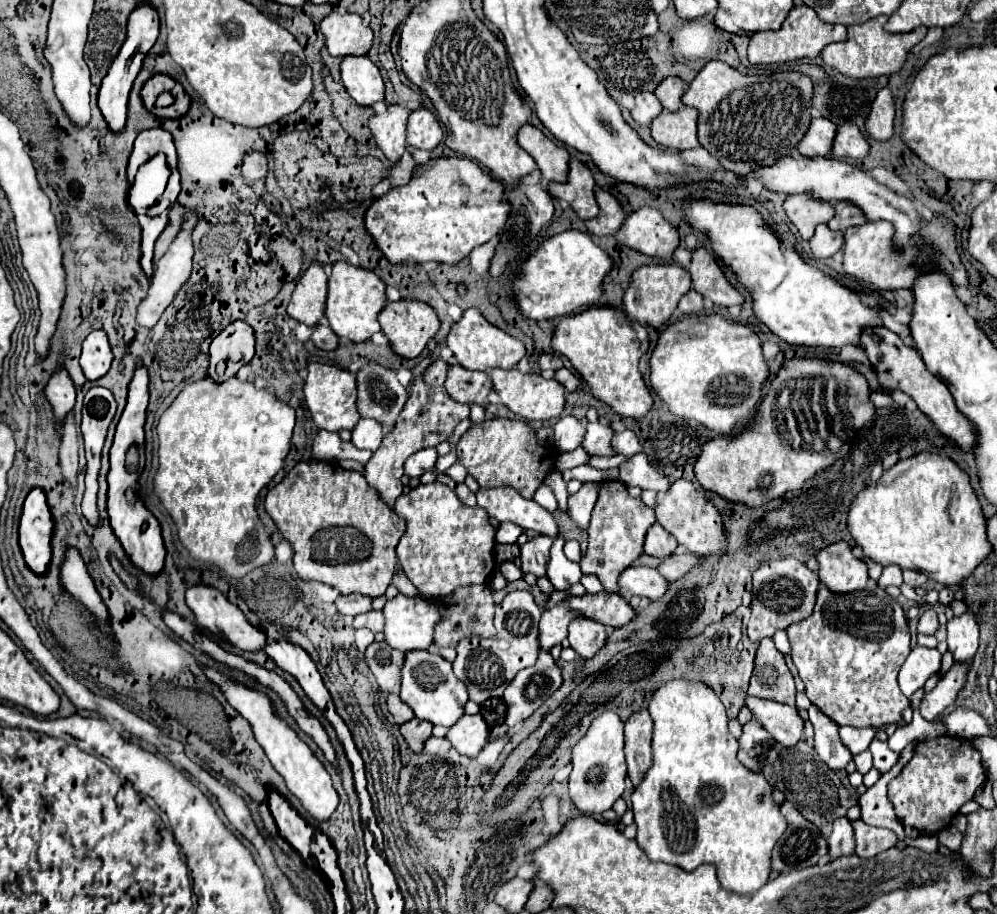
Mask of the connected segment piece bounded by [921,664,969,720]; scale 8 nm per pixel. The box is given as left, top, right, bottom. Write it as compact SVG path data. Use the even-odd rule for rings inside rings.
M953 664L953 668L937 682L937 686L923 696L923 700L921 700L921 716L925 720L935 720L937 716L943 714L943 710L947 710L953 704L957 692L965 684L967 672L969 672L967 666Z

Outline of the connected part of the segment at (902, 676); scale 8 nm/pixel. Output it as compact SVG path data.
M917 646L907 656L905 664L899 670L899 686L907 698L911 698L913 692L923 688L927 678L941 668L941 654L937 648L923 648Z

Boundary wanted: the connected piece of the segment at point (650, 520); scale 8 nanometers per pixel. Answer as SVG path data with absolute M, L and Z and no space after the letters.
M605 480L597 484L597 504L593 508L589 526L589 546L579 566L585 574L597 574L607 592L617 590L617 576L643 552L645 532L655 524L653 508L645 506L641 498L631 498L621 480Z

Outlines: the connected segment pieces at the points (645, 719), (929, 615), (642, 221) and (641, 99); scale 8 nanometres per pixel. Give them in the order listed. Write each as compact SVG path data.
M647 708L635 710L625 720L625 756L633 786L637 786L643 774L651 768L651 734L653 720Z
M933 608L925 610L923 616L919 618L919 634L935 634L939 628L939 622L937 622L937 614Z
M649 206L627 216L615 238L623 246L661 260L671 260L679 246L677 230L655 208Z
M641 92L635 98L635 108L631 110L631 116L639 124L651 124L651 120L655 116L659 116L661 110L663 110L663 106L653 92Z

